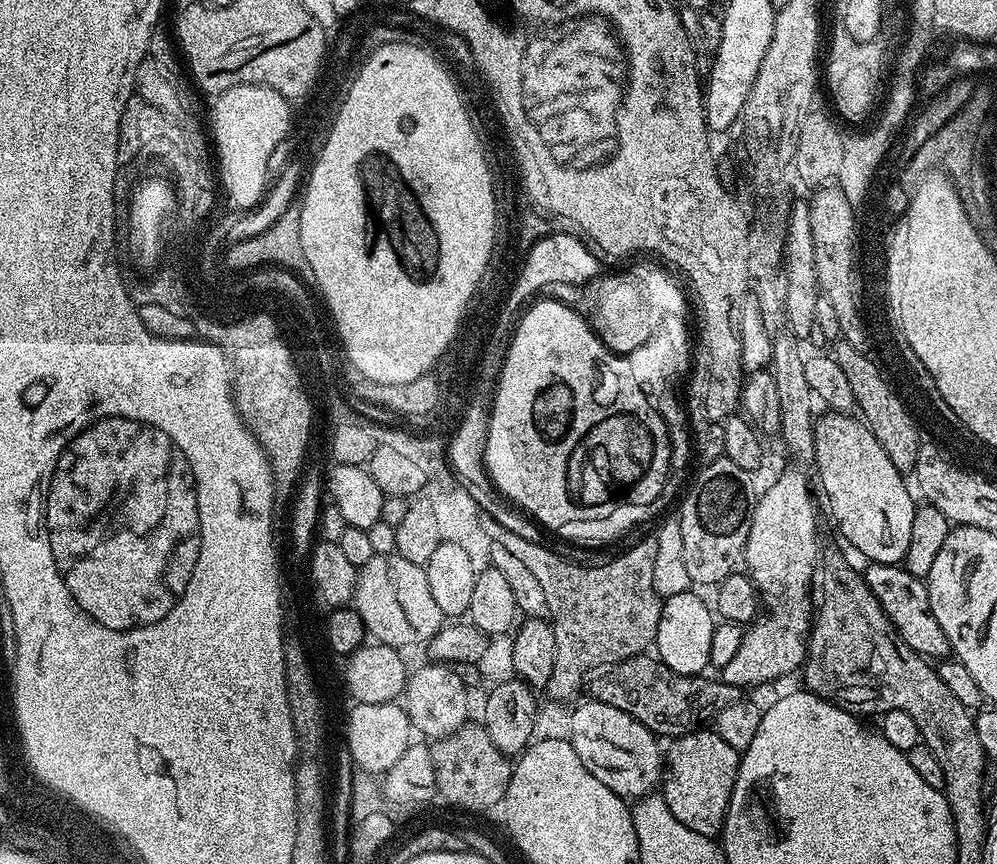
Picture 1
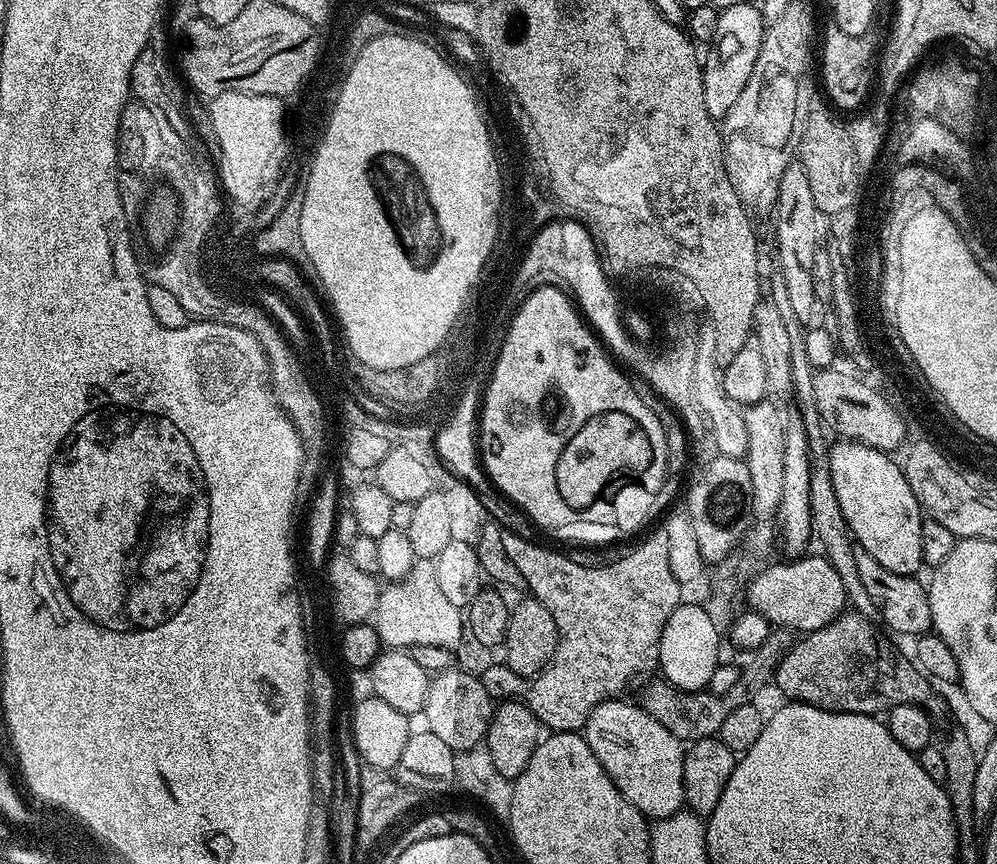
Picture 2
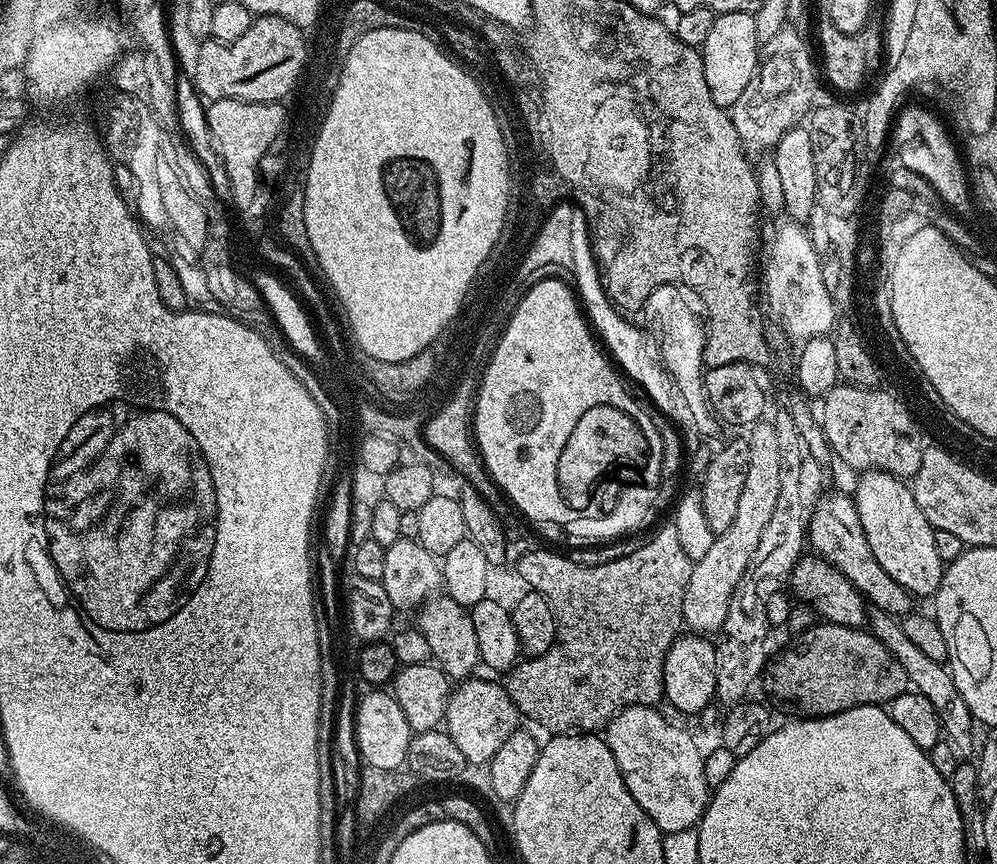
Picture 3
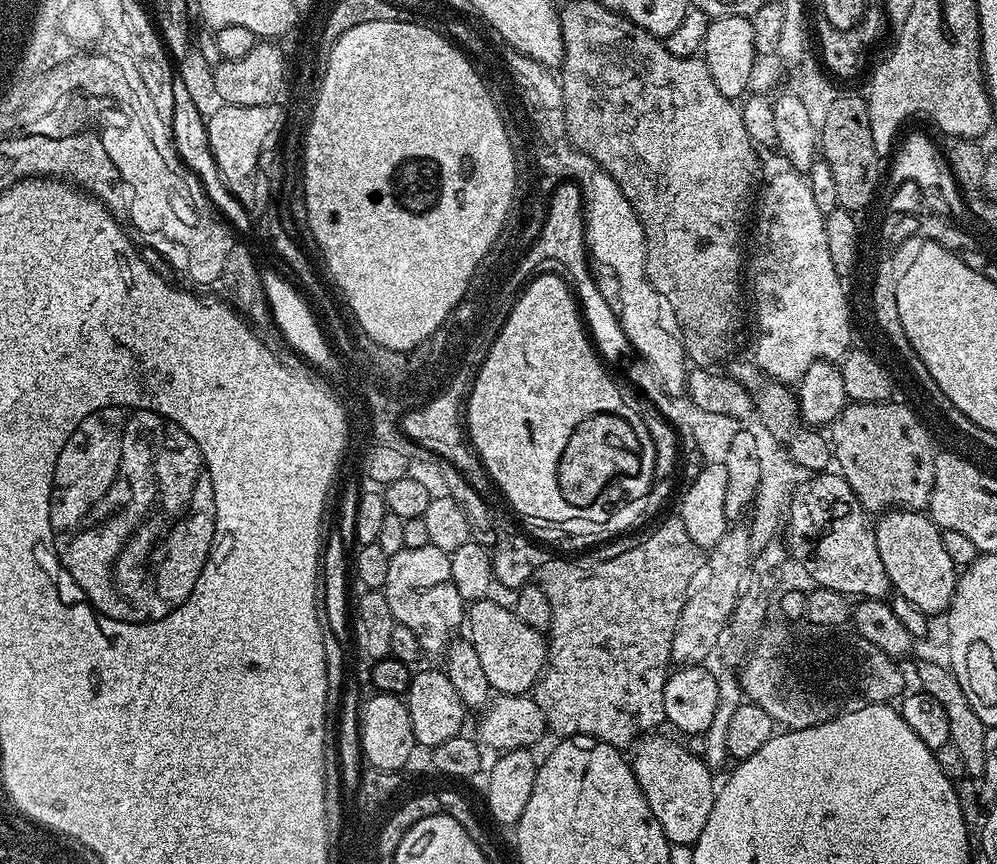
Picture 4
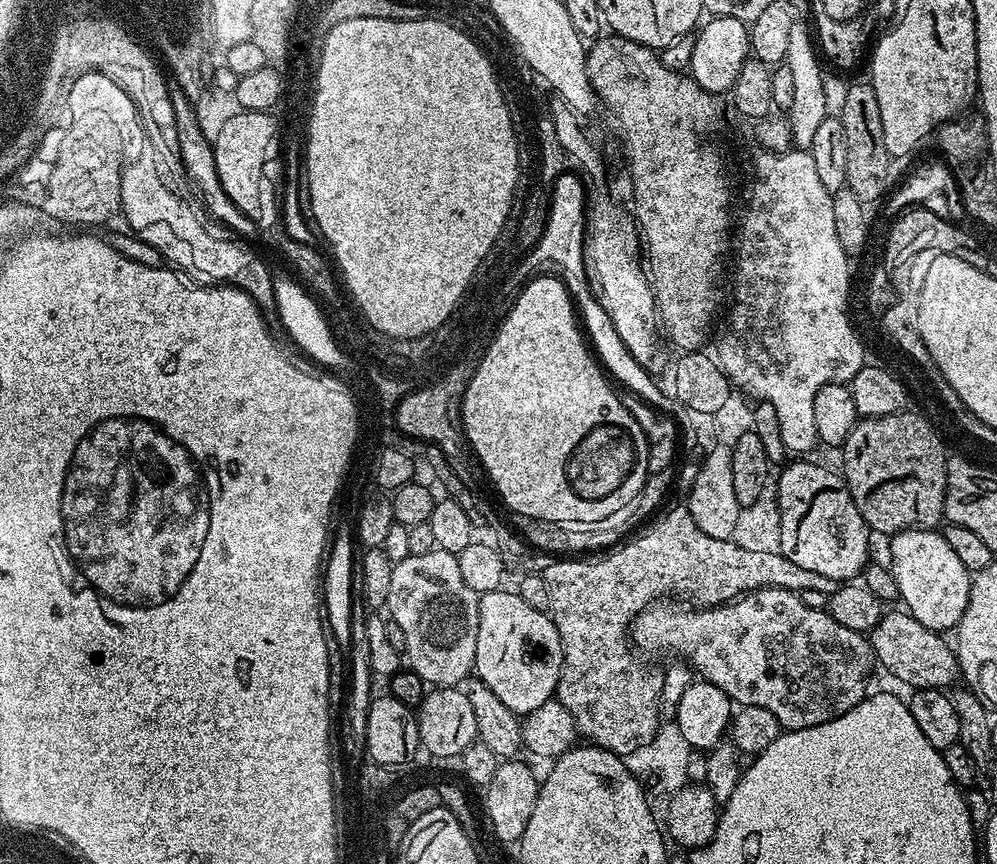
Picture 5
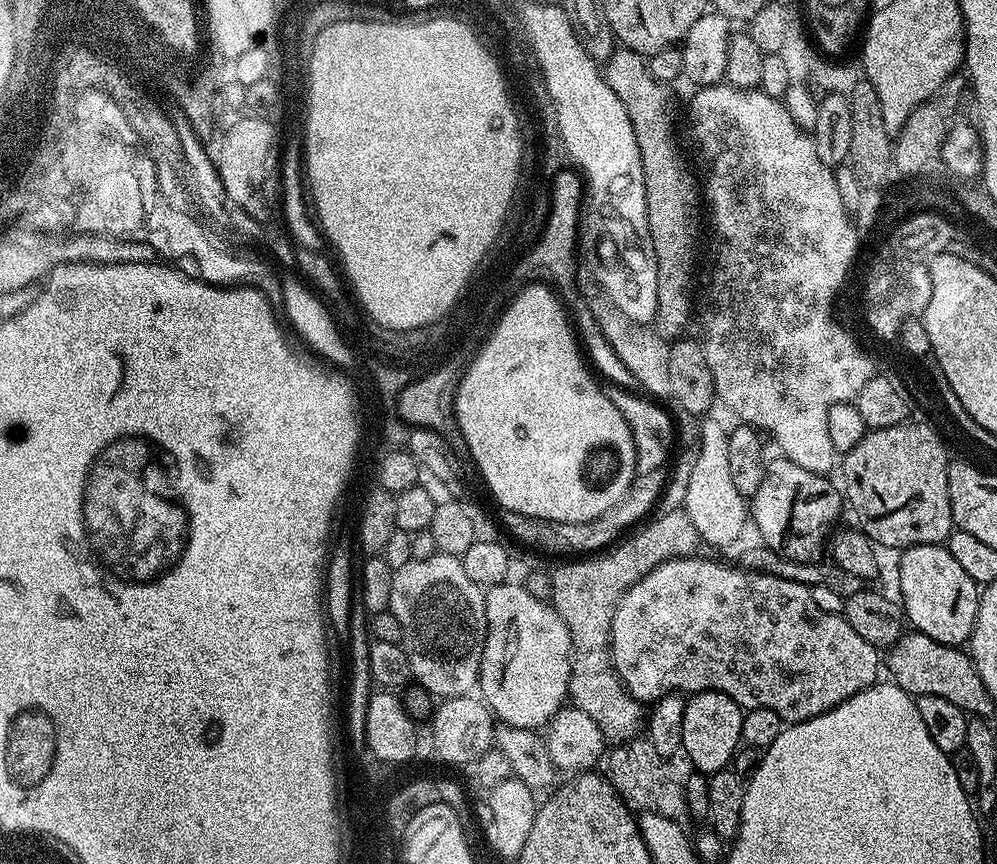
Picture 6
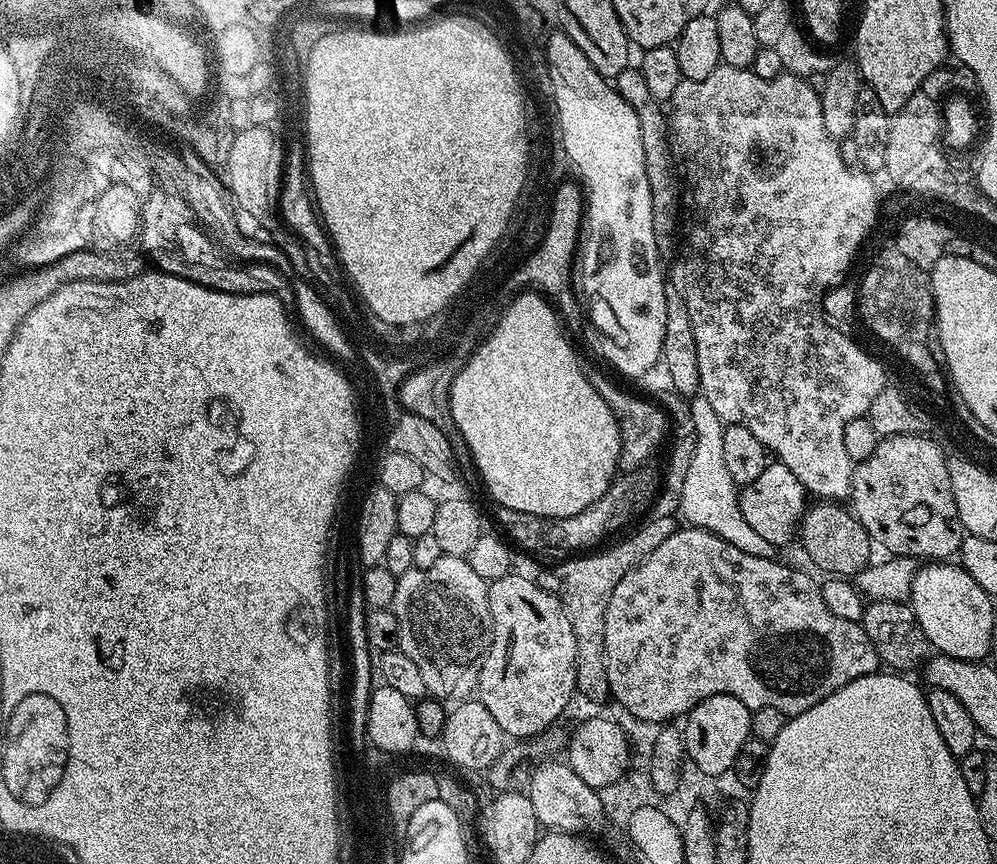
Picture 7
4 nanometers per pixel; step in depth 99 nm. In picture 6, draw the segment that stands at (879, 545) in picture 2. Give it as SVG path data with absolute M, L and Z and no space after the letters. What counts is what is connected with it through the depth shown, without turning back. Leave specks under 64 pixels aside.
M919 544L903 549L899 556L899 599L907 623L915 631L934 638L934 642L967 645L972 638L980 605L981 589L974 578L954 562L954 554L950 554L944 544Z

